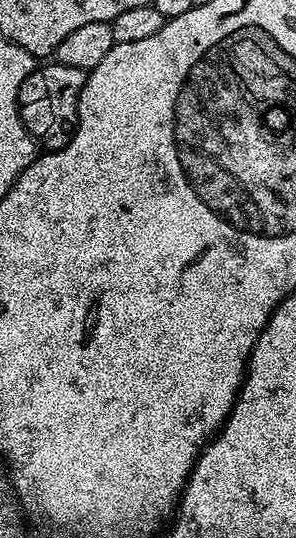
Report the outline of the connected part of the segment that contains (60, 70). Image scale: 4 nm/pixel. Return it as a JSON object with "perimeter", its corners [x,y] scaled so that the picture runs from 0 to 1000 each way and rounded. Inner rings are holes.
{"perimeter":[[[172,113],[166,119],[132,121],[91,141],[81,156],[68,156],[61,214],[132,273],[159,281],[203,279],[236,266],[250,236],[264,232],[264,188],[291,141],[287,130],[230,126],[216,119]]]}

